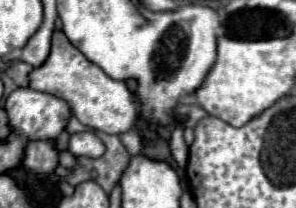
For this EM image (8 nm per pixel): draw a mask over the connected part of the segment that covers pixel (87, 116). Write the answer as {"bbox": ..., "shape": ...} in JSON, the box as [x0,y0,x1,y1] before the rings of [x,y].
{"bbox":[28,30,140,134],"shape":[[[54,30],[52,48],[46,62],[28,74],[28,88],[48,92],[66,100],[74,116],[84,126],[92,130],[102,130],[106,134],[122,134],[132,130],[140,114],[136,96],[130,94],[126,84],[120,80],[112,80],[100,66],[86,60],[86,56],[70,44],[62,30]]]}

